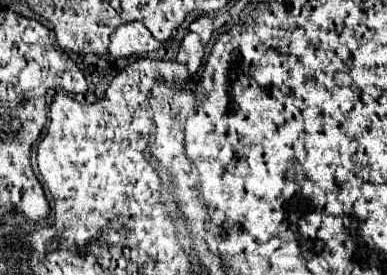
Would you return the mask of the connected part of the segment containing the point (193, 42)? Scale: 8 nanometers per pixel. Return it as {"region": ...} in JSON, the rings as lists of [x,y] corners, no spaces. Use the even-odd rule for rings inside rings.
{"region":[[[188,33],[178,51],[178,61],[186,63],[188,71],[194,75],[202,65],[202,57],[204,57],[204,45],[200,43],[200,37],[196,33]]]}

